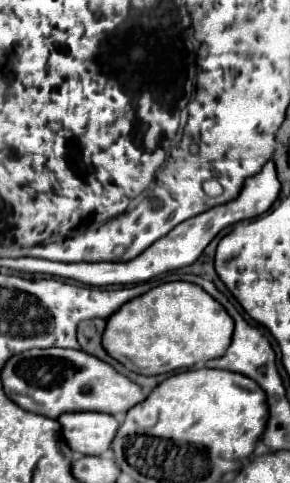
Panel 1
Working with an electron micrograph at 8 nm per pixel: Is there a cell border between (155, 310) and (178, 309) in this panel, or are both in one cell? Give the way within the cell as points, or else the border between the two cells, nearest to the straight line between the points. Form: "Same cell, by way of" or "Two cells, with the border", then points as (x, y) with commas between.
Same cell, by way of (167, 309)

